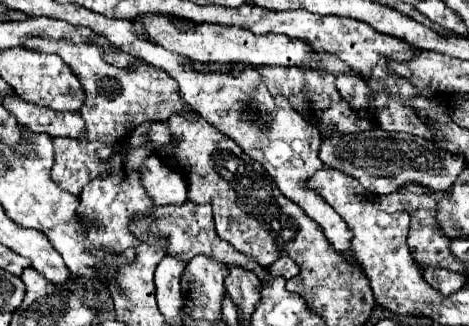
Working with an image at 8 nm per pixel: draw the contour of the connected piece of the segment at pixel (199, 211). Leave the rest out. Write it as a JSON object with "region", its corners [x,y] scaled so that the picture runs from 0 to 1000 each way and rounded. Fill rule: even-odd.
{"region":[[[397,620],[392,632],[333,632],[328,650],[324,650],[324,663],[294,669],[281,687],[281,706],[286,706],[290,724],[303,724],[307,736],[320,736],[328,718],[354,724],[362,736],[358,767],[354,767],[362,785],[380,785],[388,798],[405,798],[418,779],[439,779],[439,785],[452,785],[452,791],[469,798],[473,810],[495,810],[495,816],[529,822],[529,828],[546,834],[554,859],[563,853],[563,822],[546,798],[512,779],[507,767],[490,761],[490,748],[482,748],[478,736],[465,730],[465,718],[456,706],[456,675],[452,675],[452,638],[448,638],[448,626],[418,632],[409,620]]]}

